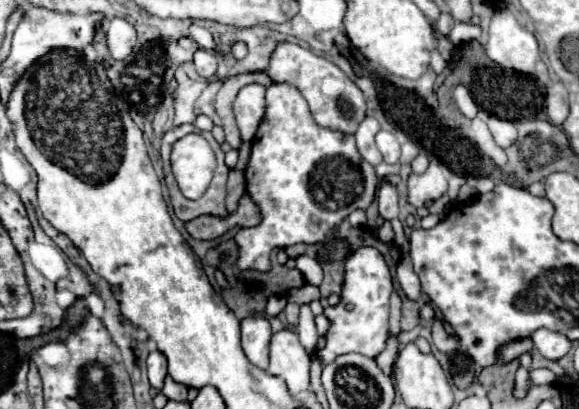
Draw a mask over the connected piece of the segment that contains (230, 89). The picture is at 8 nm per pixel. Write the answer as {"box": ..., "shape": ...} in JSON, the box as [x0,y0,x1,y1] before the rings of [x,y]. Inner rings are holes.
{"box":[216,71,272,149],"shape":[[[248,71],[248,73],[238,73],[234,77],[230,77],[228,81],[222,83],[218,95],[216,95],[216,113],[222,119],[222,127],[226,133],[226,141],[230,143],[232,149],[240,149],[242,139],[234,121],[234,113],[232,113],[232,103],[236,93],[248,85],[248,83],[260,83],[260,79],[264,79],[264,87],[272,85],[272,79],[268,79],[268,75],[264,71]]]}

